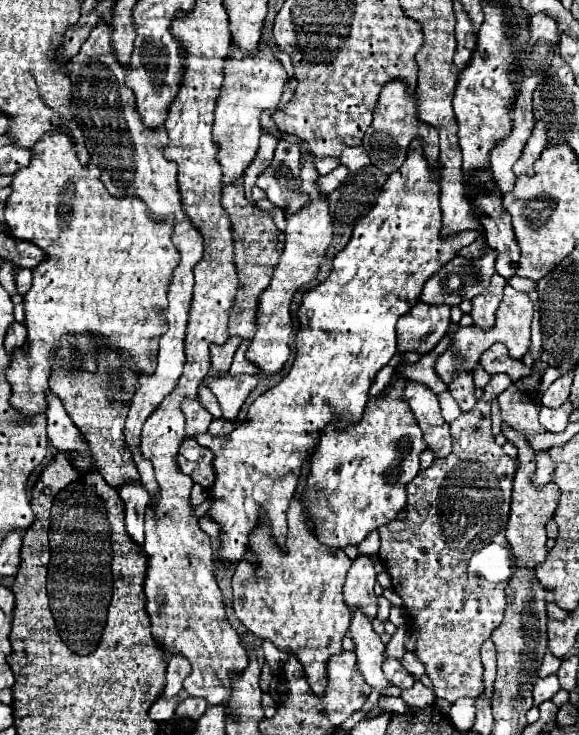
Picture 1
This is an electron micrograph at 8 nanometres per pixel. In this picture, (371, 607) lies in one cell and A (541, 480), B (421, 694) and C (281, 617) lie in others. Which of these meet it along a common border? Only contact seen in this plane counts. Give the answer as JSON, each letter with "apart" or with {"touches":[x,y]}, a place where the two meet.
{"A":"apart","B":"apart","C":{"touches":[342,590]}}

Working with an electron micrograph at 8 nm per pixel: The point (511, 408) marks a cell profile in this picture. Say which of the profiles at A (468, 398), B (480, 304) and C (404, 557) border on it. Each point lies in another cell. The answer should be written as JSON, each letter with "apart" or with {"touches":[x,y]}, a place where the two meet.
{"A":"apart","B":"apart","C":{"touches":[504,389]}}

